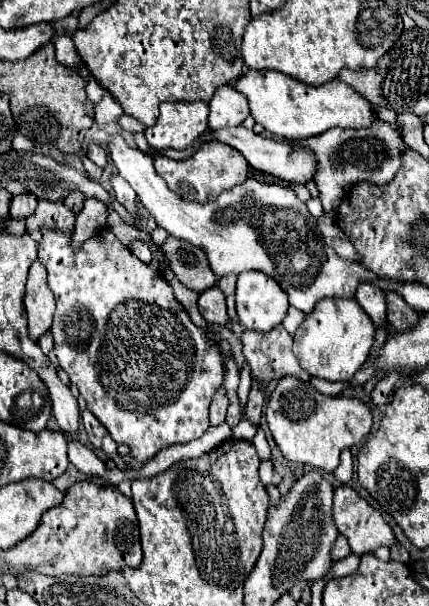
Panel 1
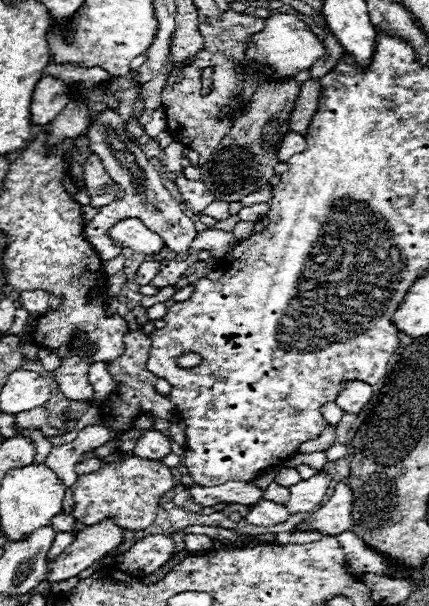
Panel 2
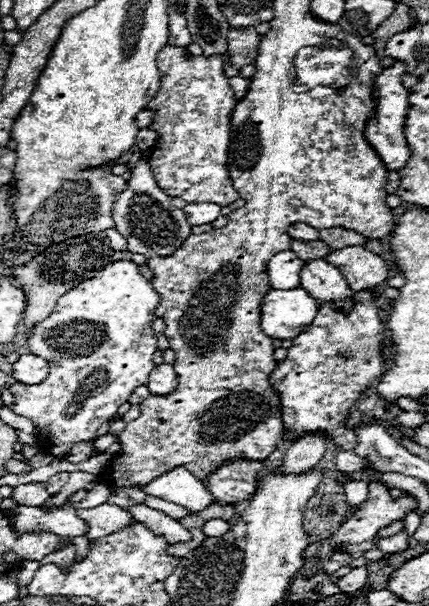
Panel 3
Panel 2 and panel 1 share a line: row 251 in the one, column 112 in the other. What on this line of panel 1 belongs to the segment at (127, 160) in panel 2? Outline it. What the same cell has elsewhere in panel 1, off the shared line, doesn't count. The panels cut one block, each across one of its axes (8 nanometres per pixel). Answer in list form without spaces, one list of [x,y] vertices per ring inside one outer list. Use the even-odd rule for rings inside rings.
[[[106,92],[102,102],[95,105],[95,122],[98,124],[116,122],[120,116],[124,116],[122,106],[114,96],[110,96],[110,92]],[[112,174],[110,176],[110,182],[112,182],[112,190],[114,190],[114,196],[116,200],[134,216],[140,216],[138,214],[138,208],[136,208],[136,192],[130,184],[126,184],[126,180],[122,180],[122,176],[118,174]]]

